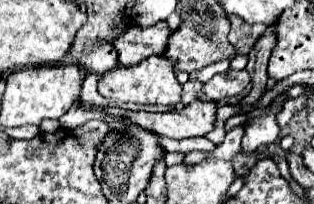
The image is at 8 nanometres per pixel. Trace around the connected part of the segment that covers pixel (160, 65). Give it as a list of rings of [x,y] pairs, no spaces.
[[[150,56],[146,62],[140,62],[130,68],[118,68],[110,74],[104,74],[100,78],[98,90],[102,96],[116,100],[116,102],[134,102],[134,104],[162,104],[162,106],[176,106],[182,100],[182,84],[176,80],[176,74],[172,70],[172,62],[164,60],[162,56]]]

